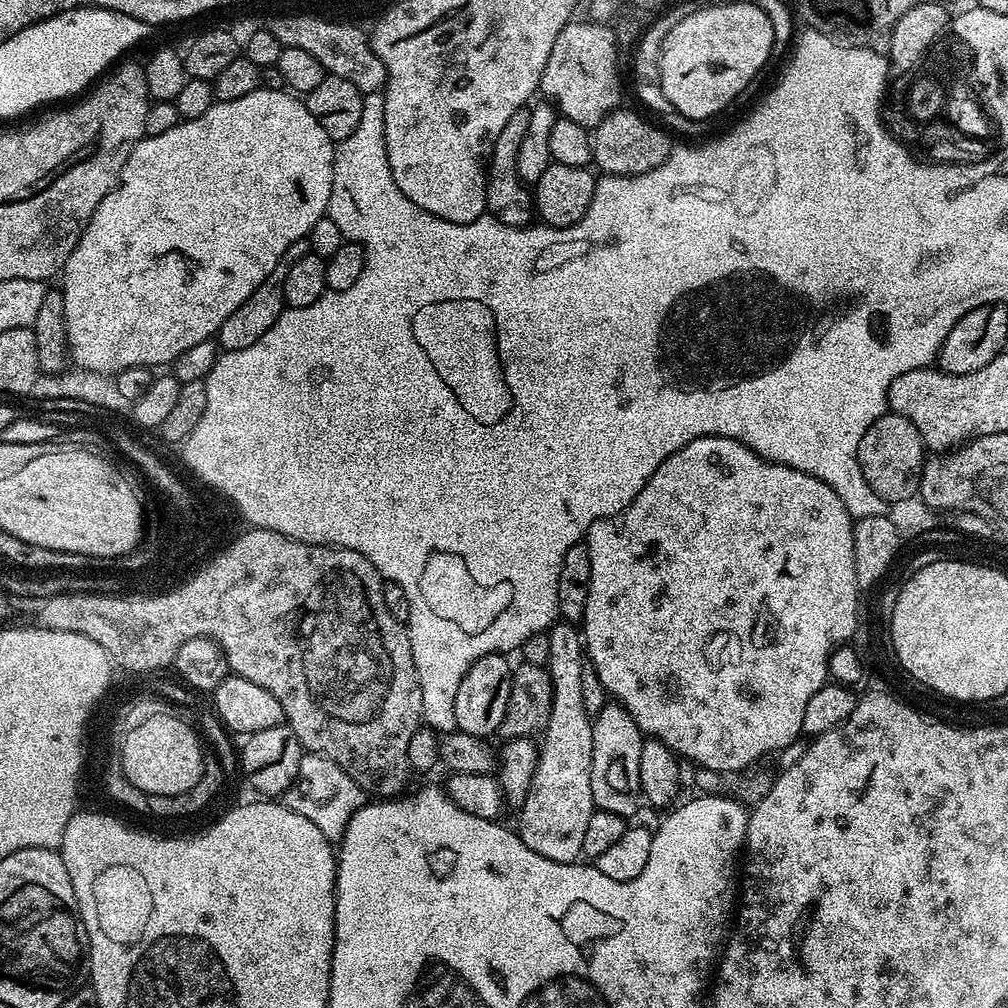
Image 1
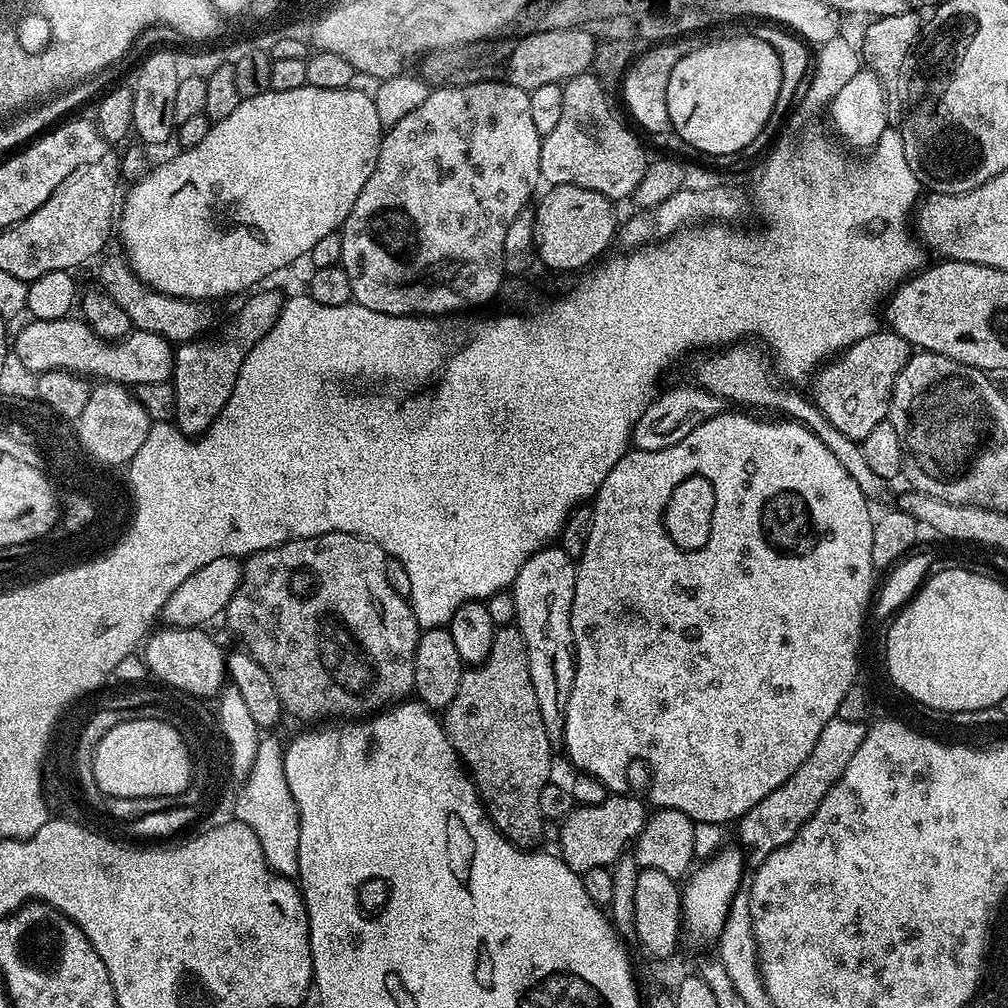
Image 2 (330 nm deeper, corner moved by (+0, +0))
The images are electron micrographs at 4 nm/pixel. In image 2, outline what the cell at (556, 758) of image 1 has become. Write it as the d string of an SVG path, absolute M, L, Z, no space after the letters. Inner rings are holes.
M559 546L539 548L518 570L510 589L516 603L515 627L520 629L530 658L530 682L534 682L534 694L538 694L538 710L542 710L542 722L546 722L546 734L554 742L563 741L566 706L570 702L570 690L576 677L576 645L572 642L572 603L577 561L565 554Z

